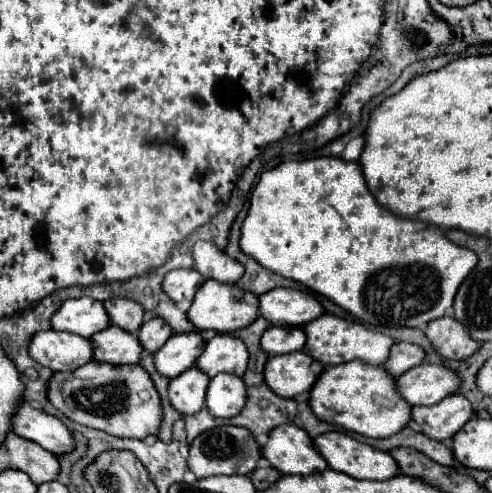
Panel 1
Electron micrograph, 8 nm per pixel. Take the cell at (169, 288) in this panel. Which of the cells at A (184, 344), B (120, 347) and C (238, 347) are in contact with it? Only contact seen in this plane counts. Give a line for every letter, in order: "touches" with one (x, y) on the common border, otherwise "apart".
A: apart
B: apart
C: apart

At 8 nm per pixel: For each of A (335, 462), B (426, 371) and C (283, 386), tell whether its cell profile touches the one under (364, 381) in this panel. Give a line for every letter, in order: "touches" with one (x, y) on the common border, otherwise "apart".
A: touches (345, 431)
B: touches (400, 394)
C: touches (316, 379)

